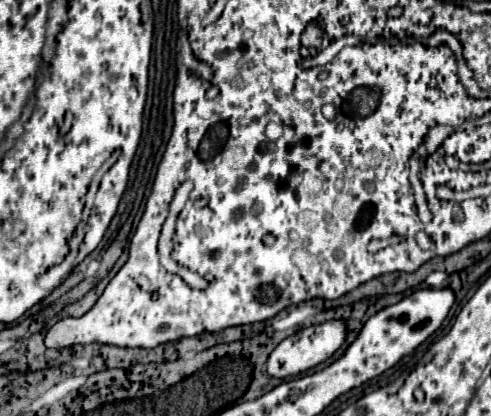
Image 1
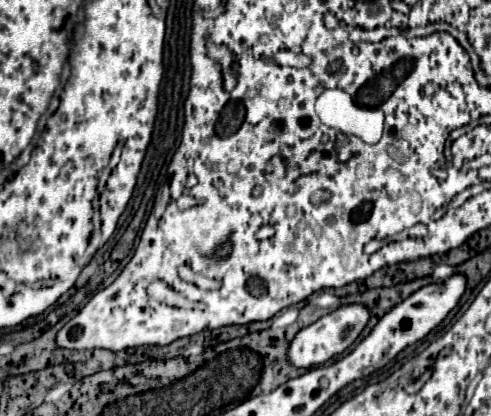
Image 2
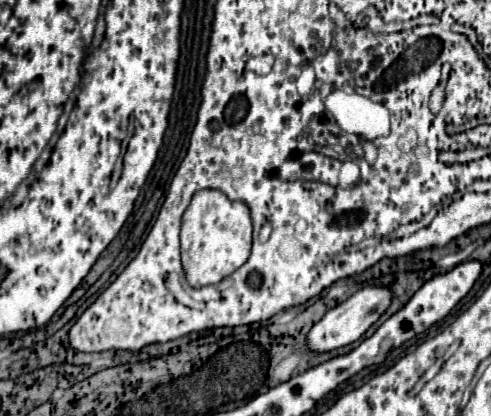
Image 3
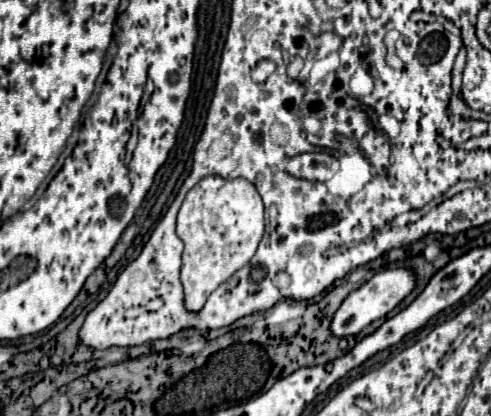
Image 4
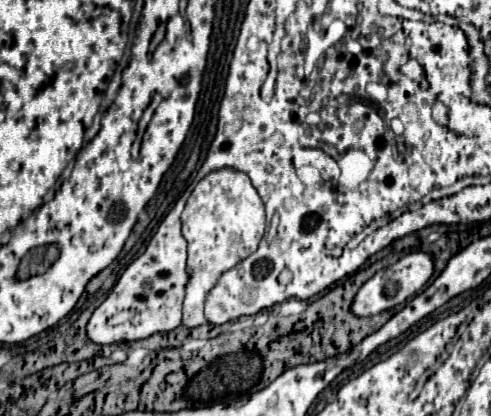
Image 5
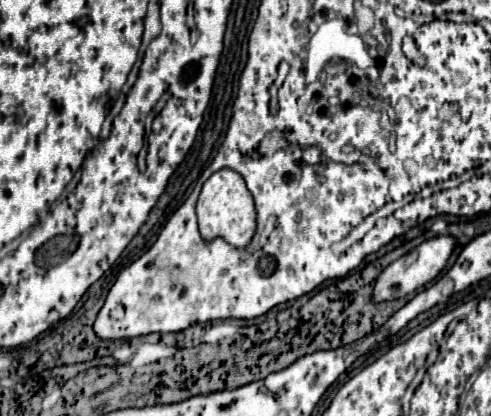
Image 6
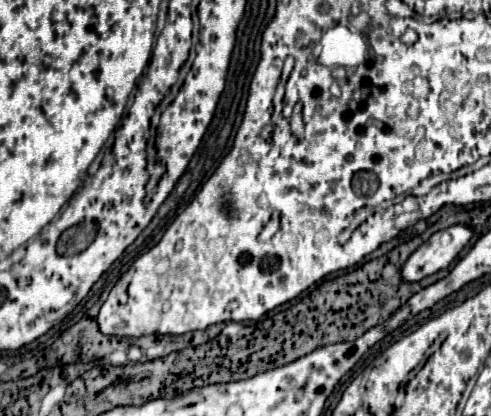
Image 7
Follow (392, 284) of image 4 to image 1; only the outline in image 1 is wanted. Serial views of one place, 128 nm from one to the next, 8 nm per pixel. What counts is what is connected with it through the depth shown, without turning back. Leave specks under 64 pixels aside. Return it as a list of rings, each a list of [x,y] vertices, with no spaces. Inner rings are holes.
[[[332,320],[332,322],[304,328],[304,330],[296,332],[294,336],[282,340],[272,350],[272,354],[266,360],[266,374],[270,378],[290,378],[300,372],[306,372],[306,370],[318,366],[320,362],[324,362],[326,358],[330,358],[342,346],[344,340],[346,340],[346,324],[342,320]]]

